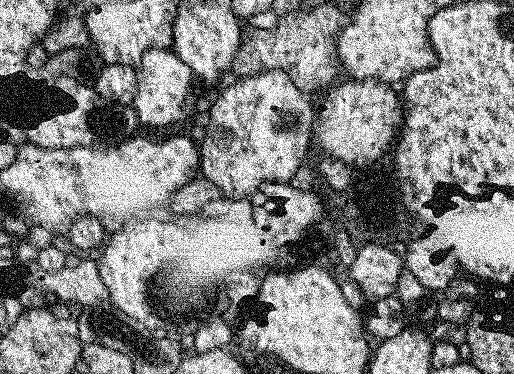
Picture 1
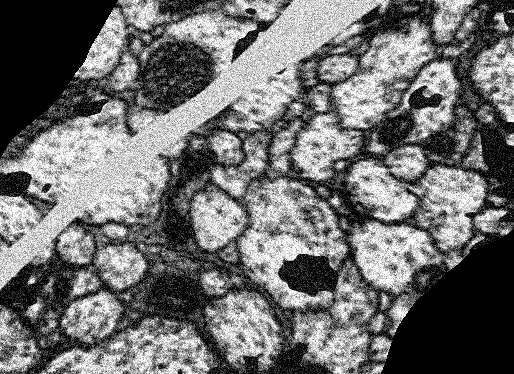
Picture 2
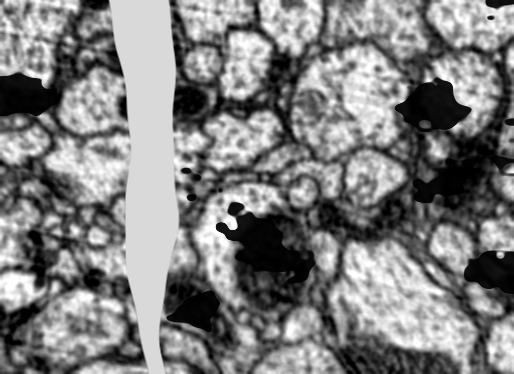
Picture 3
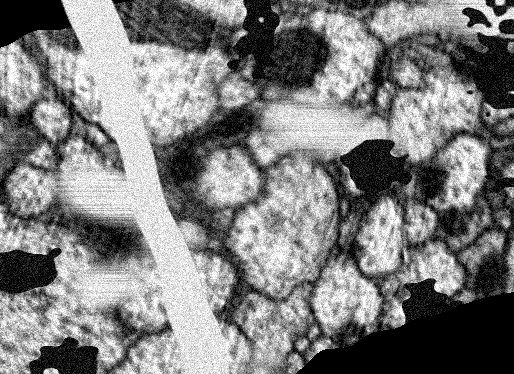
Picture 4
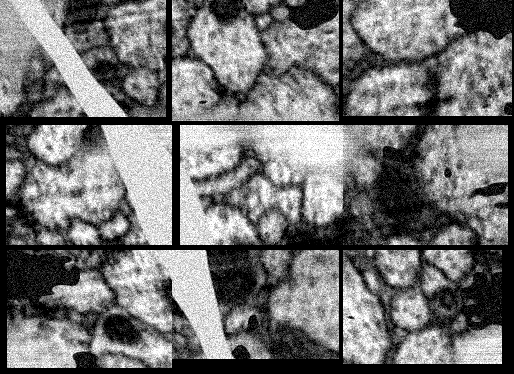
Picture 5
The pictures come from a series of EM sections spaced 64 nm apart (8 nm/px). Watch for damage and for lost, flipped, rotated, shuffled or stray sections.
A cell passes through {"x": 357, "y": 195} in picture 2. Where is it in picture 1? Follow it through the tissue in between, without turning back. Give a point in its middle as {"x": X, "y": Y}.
{"x": 169, "y": 92}

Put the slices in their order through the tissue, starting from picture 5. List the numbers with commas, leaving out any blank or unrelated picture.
5, 4, 2, 3, 1

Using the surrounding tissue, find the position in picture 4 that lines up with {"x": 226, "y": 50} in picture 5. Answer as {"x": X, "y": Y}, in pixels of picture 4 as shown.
{"x": 344, "y": 294}

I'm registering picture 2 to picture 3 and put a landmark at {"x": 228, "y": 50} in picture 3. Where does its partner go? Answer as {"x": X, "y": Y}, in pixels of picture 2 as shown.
{"x": 404, "y": 189}

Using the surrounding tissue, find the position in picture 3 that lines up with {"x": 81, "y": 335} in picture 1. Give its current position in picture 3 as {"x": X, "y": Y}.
{"x": 130, "y": 315}

